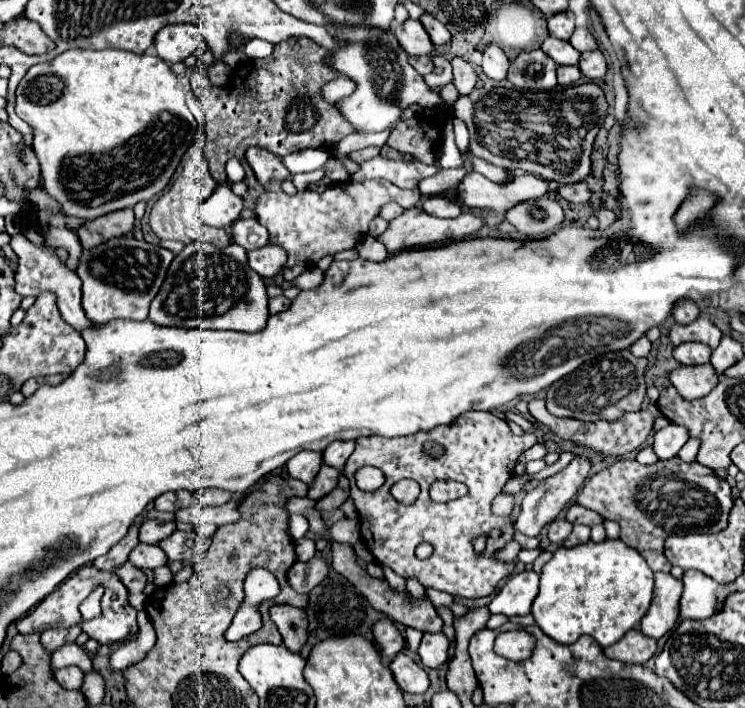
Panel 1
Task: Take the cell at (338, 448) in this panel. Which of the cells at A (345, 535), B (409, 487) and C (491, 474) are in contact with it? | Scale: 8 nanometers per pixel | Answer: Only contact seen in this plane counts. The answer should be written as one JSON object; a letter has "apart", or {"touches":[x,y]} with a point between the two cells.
{"A":"apart","B":"apart","C":{"touches":[350,455]}}

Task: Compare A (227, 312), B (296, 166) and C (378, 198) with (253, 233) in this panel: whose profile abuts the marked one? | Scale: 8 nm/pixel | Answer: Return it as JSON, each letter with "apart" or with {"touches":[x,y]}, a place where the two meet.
{"A":{"touches":[240,245]},"B":"apart","C":{"touches":[264,227]}}

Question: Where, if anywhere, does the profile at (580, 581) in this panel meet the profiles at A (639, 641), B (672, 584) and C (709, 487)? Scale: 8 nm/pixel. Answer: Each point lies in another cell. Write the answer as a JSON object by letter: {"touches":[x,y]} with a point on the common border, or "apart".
{"A":{"touches":[621,637]},"B":{"touches":[650,602]},"C":{"touches":[638,553]}}

